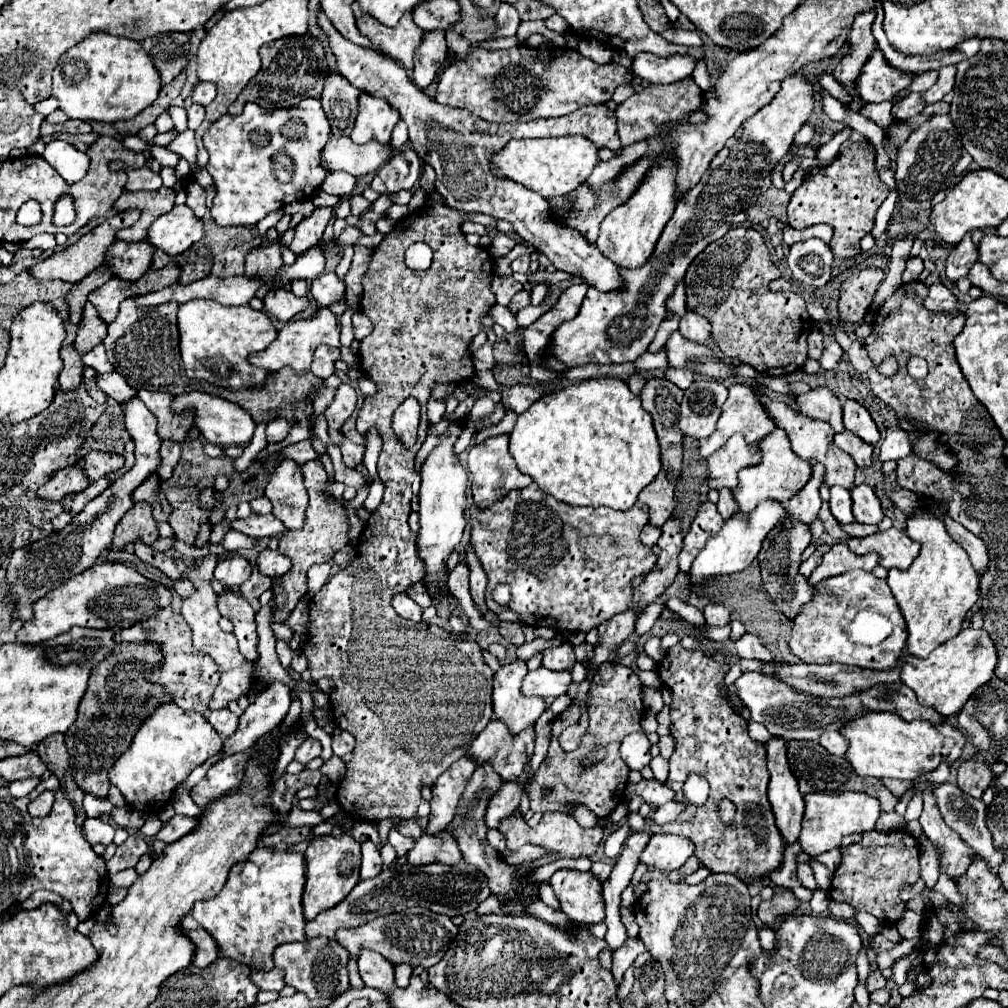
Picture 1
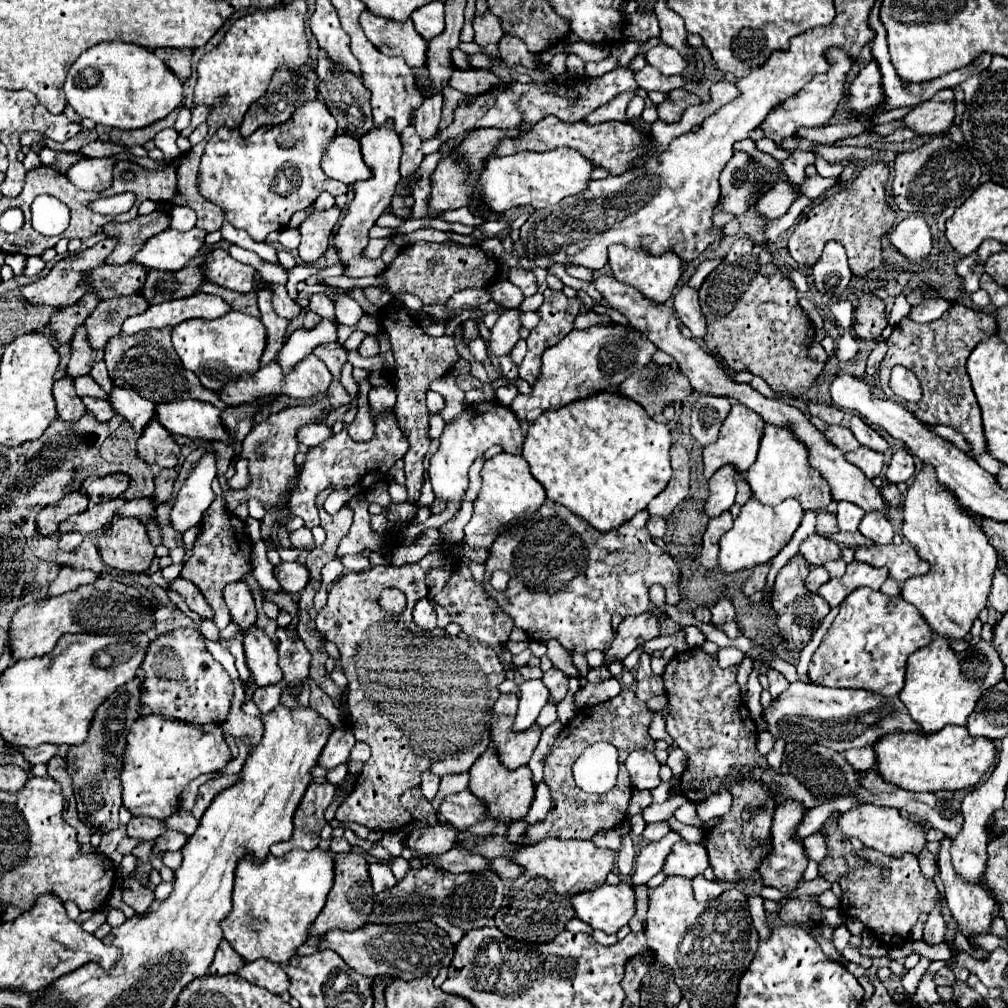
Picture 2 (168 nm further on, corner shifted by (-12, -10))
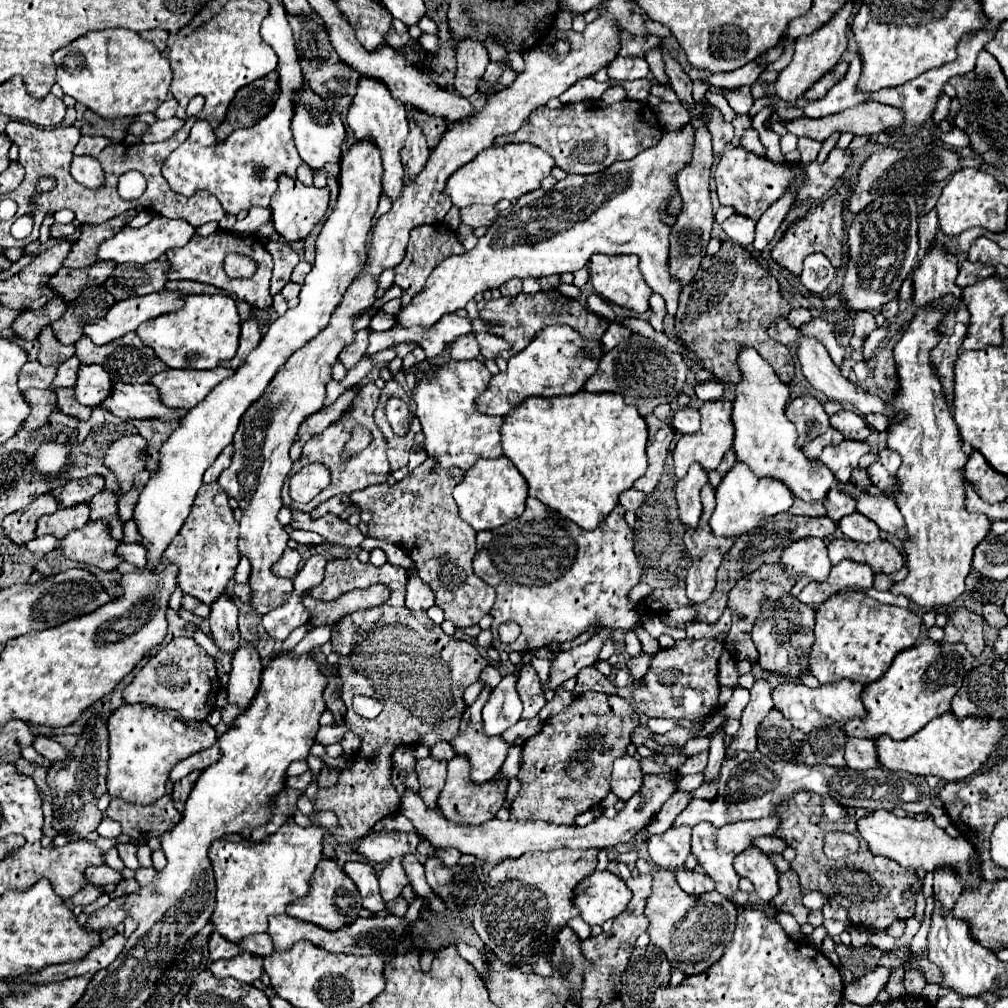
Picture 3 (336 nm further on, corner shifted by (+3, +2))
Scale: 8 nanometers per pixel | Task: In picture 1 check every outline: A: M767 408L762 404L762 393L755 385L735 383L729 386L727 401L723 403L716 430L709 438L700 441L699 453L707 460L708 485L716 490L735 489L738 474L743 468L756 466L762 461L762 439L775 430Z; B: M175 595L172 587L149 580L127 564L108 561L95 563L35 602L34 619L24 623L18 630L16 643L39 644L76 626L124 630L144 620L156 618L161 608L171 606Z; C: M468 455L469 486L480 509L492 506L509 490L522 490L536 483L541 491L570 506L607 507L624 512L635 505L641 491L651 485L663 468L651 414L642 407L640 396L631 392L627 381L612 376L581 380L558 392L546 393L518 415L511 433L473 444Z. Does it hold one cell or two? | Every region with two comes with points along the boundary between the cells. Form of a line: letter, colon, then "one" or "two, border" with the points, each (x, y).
A: two, border (761, 440), (748, 441), (737, 432), (706, 459)
B: one
C: two, border (510, 433), (507, 451), (514, 460), (516, 467), (526, 473), (534, 482)

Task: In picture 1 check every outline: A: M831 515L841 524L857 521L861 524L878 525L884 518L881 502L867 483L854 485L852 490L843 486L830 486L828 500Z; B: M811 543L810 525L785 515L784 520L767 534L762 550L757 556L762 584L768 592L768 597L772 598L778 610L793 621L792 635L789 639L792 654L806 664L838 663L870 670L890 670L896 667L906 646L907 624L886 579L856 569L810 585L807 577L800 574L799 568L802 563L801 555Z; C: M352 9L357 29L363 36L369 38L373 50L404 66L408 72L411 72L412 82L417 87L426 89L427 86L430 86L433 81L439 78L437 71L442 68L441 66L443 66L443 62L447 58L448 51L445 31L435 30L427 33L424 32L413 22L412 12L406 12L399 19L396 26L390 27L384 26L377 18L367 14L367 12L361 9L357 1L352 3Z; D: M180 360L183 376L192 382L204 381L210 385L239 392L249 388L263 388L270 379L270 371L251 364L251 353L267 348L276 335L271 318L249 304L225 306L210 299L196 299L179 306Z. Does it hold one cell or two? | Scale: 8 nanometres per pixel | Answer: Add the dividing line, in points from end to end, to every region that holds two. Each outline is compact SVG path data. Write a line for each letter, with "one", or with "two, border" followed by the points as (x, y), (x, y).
A: two, border (850, 491), (851, 512), (855, 520)
B: two, border (812, 585), (810, 599), (796, 613), (793, 620)
C: two, border (426, 33), (414, 49), (411, 72)
D: one

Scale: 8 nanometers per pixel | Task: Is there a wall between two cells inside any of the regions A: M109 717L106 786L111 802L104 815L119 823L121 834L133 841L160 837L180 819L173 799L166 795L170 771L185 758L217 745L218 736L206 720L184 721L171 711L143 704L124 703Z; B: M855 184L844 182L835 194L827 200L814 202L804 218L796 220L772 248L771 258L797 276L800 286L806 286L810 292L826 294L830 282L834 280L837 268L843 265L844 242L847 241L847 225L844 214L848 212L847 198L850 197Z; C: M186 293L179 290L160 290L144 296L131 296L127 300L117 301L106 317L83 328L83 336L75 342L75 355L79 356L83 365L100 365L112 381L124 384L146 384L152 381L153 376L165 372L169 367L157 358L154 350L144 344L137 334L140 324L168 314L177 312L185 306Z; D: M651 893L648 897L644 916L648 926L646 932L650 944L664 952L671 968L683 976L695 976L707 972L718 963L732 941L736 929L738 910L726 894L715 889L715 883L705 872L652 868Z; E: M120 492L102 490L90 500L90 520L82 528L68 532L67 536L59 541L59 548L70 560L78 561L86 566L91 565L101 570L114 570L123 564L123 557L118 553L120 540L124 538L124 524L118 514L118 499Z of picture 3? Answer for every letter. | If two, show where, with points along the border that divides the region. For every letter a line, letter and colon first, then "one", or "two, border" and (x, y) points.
A: two, border (165, 795), (152, 803), (146, 804), (129, 802), (119, 796), (111, 798)
B: two, border (836, 268), (823, 253), (813, 251), (802, 261), (802, 269), (797, 277)
C: two, border (136, 331), (131, 329), (125, 334), (101, 344), (95, 343), (85, 334), (83, 335)
D: two, border (675, 871), (677, 883), (688, 893), (701, 894), (714, 889)
E: two, border (90, 520), (94, 518), (104, 519), (110, 526), (110, 533), (119, 541)

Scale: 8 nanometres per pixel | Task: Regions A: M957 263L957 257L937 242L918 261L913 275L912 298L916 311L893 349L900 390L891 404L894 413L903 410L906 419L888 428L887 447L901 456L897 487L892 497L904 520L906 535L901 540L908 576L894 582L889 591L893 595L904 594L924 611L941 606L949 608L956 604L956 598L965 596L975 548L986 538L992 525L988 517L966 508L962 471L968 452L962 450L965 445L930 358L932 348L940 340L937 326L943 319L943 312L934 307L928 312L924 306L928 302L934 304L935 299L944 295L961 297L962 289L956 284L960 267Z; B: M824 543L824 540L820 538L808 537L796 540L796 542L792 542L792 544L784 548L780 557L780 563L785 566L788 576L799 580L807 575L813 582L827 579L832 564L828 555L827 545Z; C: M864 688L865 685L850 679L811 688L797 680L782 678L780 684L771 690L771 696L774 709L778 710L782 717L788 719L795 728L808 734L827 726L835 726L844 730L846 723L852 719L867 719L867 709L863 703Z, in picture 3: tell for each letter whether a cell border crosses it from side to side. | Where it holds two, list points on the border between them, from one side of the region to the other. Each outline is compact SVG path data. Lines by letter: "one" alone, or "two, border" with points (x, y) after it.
A: one
B: one
C: one

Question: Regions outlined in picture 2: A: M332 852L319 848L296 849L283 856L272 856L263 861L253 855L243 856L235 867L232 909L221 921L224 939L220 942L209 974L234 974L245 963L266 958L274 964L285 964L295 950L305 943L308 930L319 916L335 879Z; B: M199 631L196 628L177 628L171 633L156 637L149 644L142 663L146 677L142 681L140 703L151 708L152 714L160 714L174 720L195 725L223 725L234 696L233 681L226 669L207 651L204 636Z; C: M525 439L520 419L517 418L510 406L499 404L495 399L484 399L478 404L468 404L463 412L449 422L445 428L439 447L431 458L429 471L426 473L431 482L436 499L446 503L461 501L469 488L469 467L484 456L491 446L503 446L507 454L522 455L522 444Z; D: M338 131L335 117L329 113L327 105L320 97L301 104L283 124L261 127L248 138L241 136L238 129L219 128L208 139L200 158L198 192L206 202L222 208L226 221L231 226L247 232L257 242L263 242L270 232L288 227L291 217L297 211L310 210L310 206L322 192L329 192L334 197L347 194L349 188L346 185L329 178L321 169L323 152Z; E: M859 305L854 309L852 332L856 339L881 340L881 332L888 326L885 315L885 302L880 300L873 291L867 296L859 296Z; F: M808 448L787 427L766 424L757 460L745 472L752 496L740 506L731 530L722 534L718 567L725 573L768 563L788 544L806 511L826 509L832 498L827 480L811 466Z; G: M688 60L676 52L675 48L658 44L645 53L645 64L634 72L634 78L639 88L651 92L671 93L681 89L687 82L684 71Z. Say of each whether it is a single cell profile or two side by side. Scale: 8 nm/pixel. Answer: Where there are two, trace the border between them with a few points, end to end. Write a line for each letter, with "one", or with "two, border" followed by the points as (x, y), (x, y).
A: two, border (223, 939), (234, 950), (246, 962)
B: one
C: one
D: one
E: one
F: two, border (752, 494), (760, 502), (773, 506), (783, 499), (792, 497), (805, 511)
G: two, border (645, 63), (654, 65), (667, 75), (683, 75)

